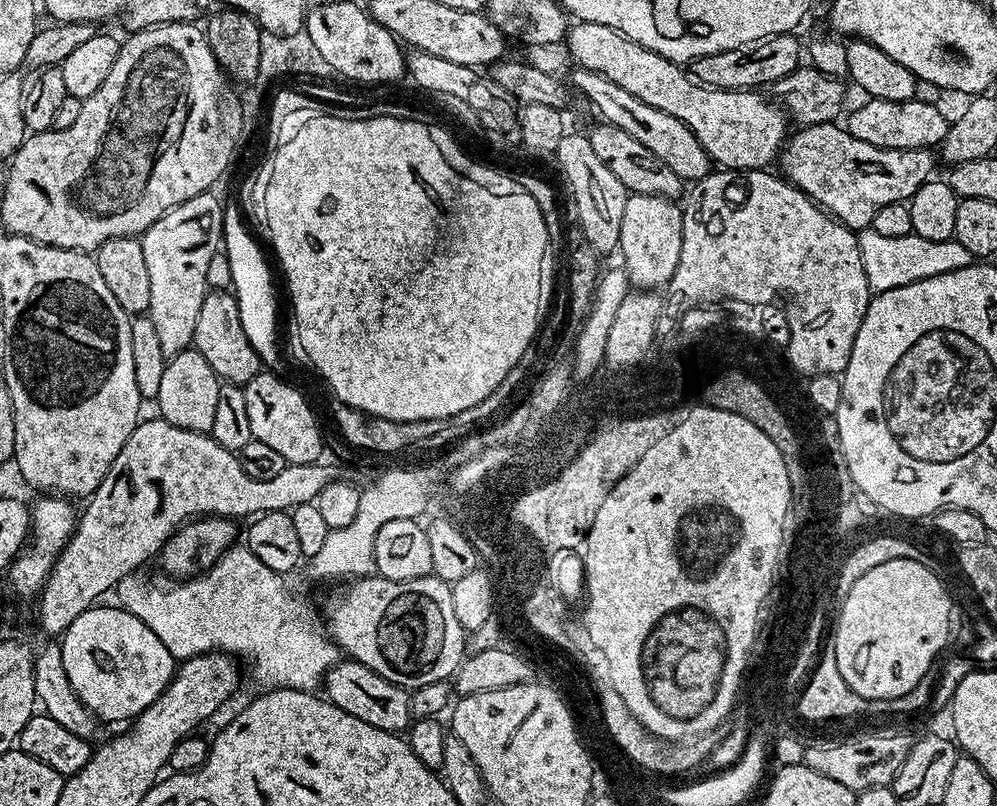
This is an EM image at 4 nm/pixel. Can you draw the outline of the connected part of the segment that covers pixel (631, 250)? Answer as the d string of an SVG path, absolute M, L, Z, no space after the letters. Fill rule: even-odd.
M650 194L629 195L626 210L622 210L622 230L618 256L621 256L622 267L628 272L628 282L636 290L660 290L667 285L678 266L678 258L682 254L682 226L684 214L676 200L667 200L665 196Z

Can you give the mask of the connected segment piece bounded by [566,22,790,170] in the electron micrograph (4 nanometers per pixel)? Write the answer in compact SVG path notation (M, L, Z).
M576 22L569 27L566 47L572 55L572 64L601 72L610 82L622 86L629 94L634 94L646 106L678 118L702 142L709 161L716 160L721 169L743 170L746 168L769 167L768 163L779 157L789 135L789 117L775 99L764 97L760 90L739 92L738 90L718 90L708 88L699 80L684 72L675 60L668 60L638 42L630 42L618 30L601 24Z

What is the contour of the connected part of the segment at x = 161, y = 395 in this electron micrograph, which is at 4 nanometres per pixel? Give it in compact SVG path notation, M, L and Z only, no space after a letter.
M187 348L182 350L182 354L168 360L154 401L155 407L160 407L159 415L166 422L182 430L211 433L221 383L214 374L214 370L210 370L210 362L206 362L206 358L202 358L202 354L198 354L195 348Z

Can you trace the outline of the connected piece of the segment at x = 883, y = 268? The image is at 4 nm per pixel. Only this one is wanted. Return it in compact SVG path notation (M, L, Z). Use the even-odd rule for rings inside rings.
M869 226L859 233L858 239L862 266L866 270L868 287L873 293L894 290L898 286L906 286L922 278L965 268L974 260L966 250L966 246L962 246L954 238L942 242L930 242L930 238L922 238L915 234L902 238L885 238L883 234L878 234Z

